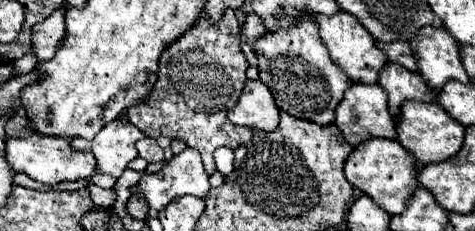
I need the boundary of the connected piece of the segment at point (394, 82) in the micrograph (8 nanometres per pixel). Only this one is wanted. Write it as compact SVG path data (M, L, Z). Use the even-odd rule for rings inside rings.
M387 63L381 69L379 85L385 89L388 96L388 109L391 117L397 121L401 106L407 99L431 102L437 99L435 91L413 71L405 69L397 63Z

